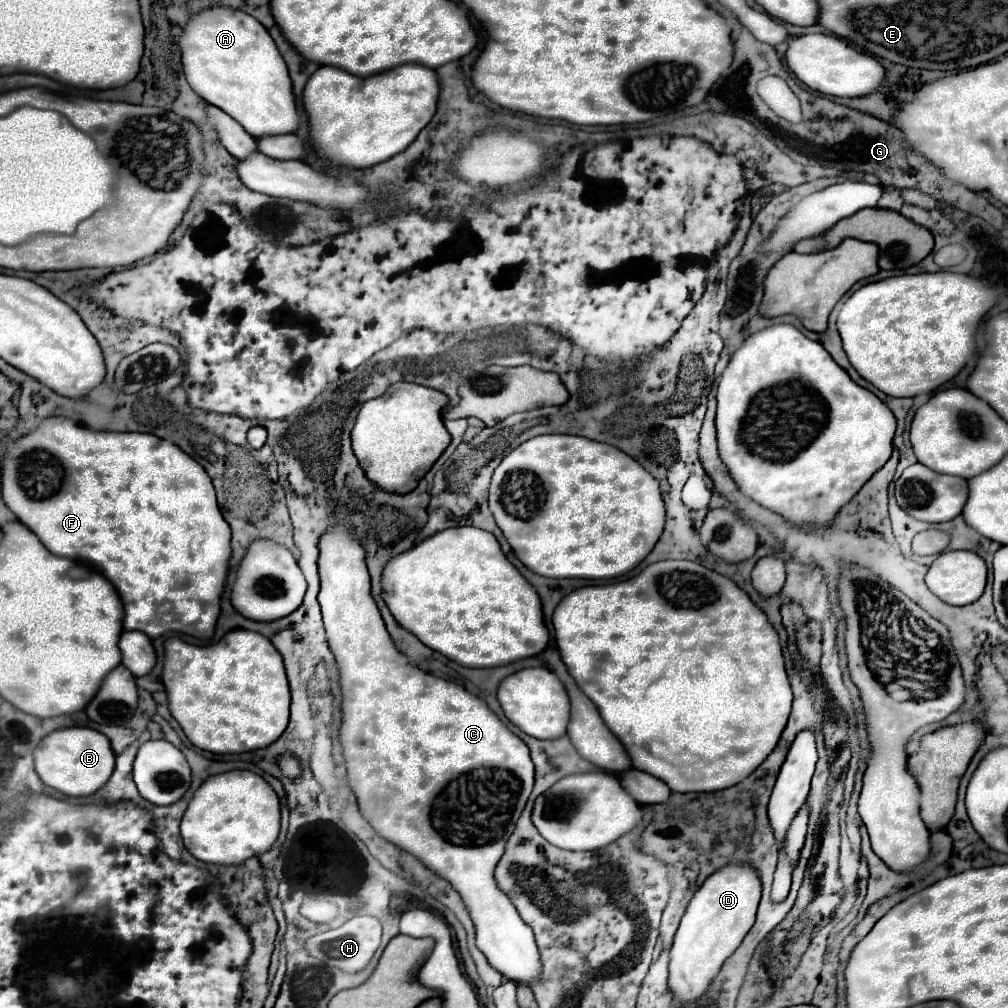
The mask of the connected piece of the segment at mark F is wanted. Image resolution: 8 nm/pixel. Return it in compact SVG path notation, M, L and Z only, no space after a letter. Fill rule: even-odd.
M52 417L44 419L30 435L18 439L14 445L6 451L4 471L2 471L2 495L6 499L6 505L12 513L30 529L34 531L44 547L54 553L68 559L80 559L92 563L106 579L112 581L116 591L120 593L122 605L124 605L124 629L126 631L142 631L150 639L156 639L164 633L176 631L186 633L196 639L210 639L214 635L214 627L220 615L220 595L224 591L226 579L228 579L228 563L232 557L230 547L230 525L222 519L222 513L216 503L216 493L212 487L212 481L208 473L202 469L200 463L190 459L180 447L176 447L170 441L158 439L156 435L144 435L144 433L104 433L104 431L90 431L86 427L76 425L74 421L68 421L64 417Z

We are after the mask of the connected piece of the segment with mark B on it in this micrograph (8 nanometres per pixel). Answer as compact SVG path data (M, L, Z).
M70 727L52 731L48 737L44 737L34 751L34 763L36 773L48 787L58 789L70 797L86 797L106 785L114 771L116 755L108 737L100 731L94 731L90 727Z

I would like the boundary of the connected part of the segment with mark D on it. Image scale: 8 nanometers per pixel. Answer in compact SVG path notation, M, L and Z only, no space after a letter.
M728 863L698 887L686 907L670 949L668 985L676 999L692 1001L706 993L710 979L714 979L722 963L736 951L754 925L760 893L762 881L758 871L748 863Z

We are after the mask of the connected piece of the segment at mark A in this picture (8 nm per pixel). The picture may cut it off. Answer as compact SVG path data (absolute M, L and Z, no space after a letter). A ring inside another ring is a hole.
M226 7L206 9L190 19L186 31L182 33L180 47L182 65L190 87L194 87L194 91L198 91L198 95L202 95L202 99L206 99L210 105L220 107L238 123L242 123L242 127L246 127L246 131L254 135L254 139L296 133L296 129L300 127L300 115L296 109L290 75L286 71L286 61L282 59L278 47L274 47L274 39L270 37L268 29L252 15Z

